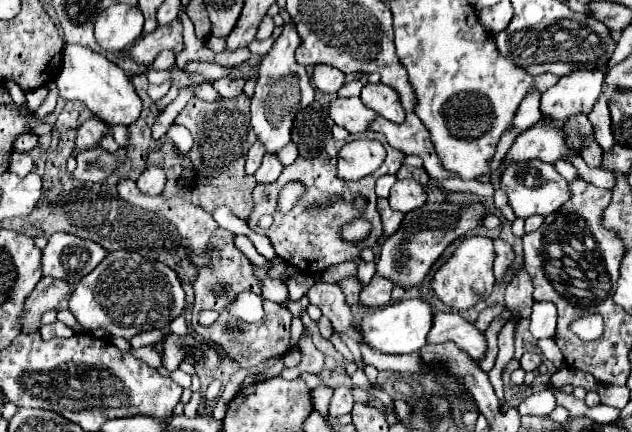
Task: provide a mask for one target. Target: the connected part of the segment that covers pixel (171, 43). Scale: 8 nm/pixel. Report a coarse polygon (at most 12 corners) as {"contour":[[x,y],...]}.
{"contour":[[181,23],[145,33],[127,53],[151,65],[165,49],[183,49]]}

